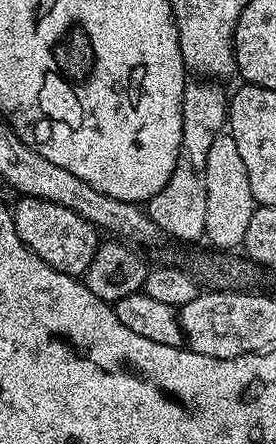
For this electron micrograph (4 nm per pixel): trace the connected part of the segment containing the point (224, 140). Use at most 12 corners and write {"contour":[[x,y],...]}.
{"contour":[[232,134],[207,152],[204,237],[236,251],[255,203]]}

